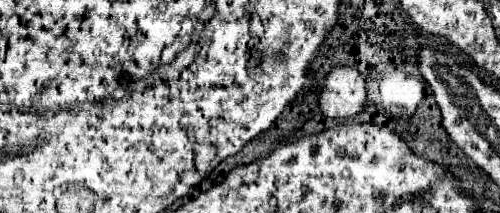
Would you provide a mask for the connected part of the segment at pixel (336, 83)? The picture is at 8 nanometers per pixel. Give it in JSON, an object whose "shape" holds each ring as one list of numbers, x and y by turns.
{"shape":[[334,68,320,94,322,112,330,118,350,118,366,102,366,84,354,68]]}

